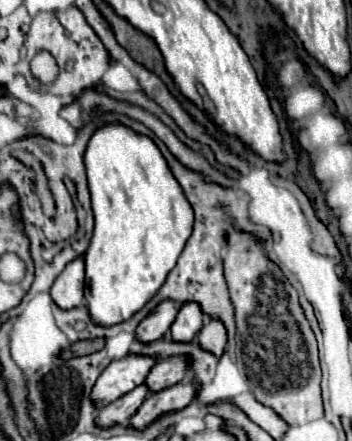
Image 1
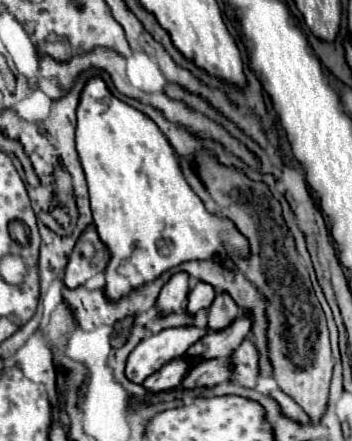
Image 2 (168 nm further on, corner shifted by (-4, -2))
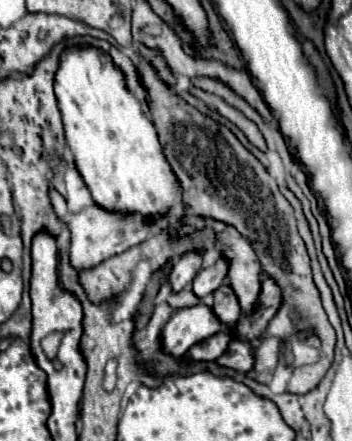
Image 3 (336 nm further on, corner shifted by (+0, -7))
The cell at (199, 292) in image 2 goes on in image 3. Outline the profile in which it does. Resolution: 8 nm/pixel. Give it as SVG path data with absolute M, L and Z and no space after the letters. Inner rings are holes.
M218 258L210 268L204 268L198 272L198 276L194 278L194 294L198 298L204 298L206 294L214 292L226 278L228 272L228 260L226 258Z

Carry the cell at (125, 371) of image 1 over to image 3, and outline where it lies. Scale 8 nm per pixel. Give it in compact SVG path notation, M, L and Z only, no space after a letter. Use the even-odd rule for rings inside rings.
M200 302L196 306L180 308L162 330L162 350L180 356L200 340L214 336L220 328L222 322L214 316L212 306Z

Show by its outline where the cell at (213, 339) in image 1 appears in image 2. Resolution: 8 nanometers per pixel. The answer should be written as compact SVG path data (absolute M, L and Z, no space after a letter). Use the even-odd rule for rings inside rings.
M220 293L216 295L214 303L208 309L208 329L210 331L222 331L232 325L232 321L238 319L238 307L230 299L230 295Z

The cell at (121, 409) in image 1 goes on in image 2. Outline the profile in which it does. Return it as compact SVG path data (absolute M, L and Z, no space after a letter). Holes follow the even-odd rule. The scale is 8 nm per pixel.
M178 357L172 359L170 363L166 363L162 369L158 369L156 373L152 373L142 385L144 389L148 389L150 393L162 393L168 389L174 389L180 385L180 381L186 377L190 369L190 359L186 357Z

